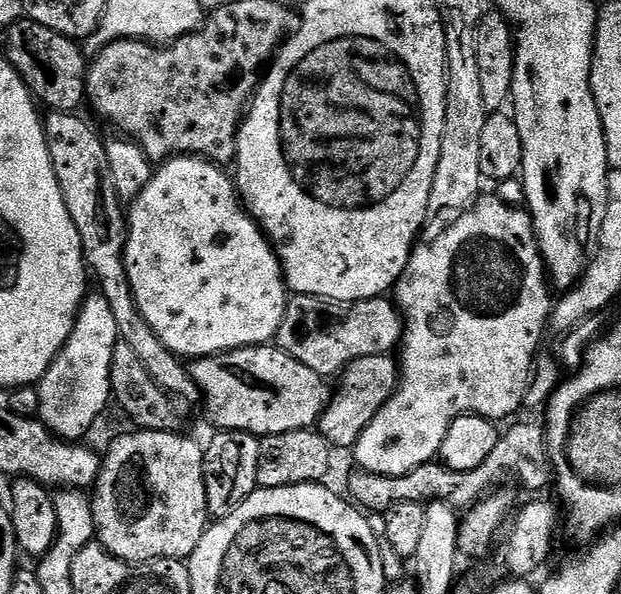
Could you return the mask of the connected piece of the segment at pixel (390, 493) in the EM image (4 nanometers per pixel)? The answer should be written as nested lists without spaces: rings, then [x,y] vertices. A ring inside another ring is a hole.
[[[519,422],[508,430],[504,429],[500,433],[497,448],[489,452],[489,460],[485,460],[485,464],[477,464],[477,468],[469,472],[457,472],[433,461],[421,464],[421,468],[413,468],[413,472],[405,472],[405,476],[381,476],[361,469],[356,469],[354,473],[347,482],[351,489],[350,497],[367,512],[386,512],[393,508],[393,504],[402,502],[448,502],[455,511],[466,512],[482,498],[486,498],[491,491],[510,483],[507,482],[510,478],[520,482],[527,490],[543,490],[553,482],[544,427],[534,426],[531,422]]]

